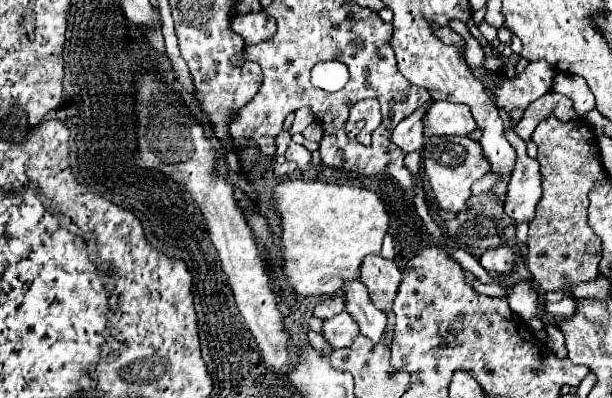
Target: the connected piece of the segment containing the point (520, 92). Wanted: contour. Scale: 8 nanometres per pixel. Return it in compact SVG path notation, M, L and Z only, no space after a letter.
M528 62L526 70L522 74L518 74L516 78L500 78L500 84L494 86L486 74L478 74L478 70L470 70L474 74L474 78L478 78L486 90L490 90L494 94L494 104L504 110L510 120L512 126L518 124L518 120L522 118L524 110L538 100L542 94L550 92L552 80L554 80L554 66L550 66L548 62Z

